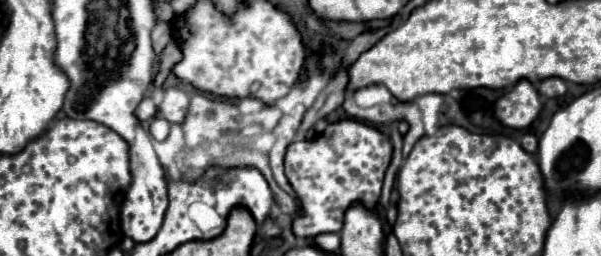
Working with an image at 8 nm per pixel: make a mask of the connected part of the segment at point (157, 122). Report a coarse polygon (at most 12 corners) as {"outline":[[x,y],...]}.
{"outline":[[163,118],[151,120],[151,136],[165,140],[169,134],[169,122]]}

